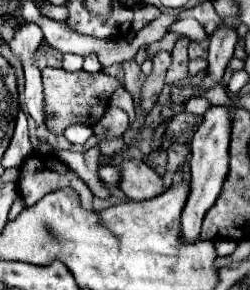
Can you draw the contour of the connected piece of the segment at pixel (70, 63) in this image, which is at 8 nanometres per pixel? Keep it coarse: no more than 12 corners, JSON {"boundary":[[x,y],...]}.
{"boundary":[[63,54],[65,71],[80,71],[84,58],[80,55]]}

